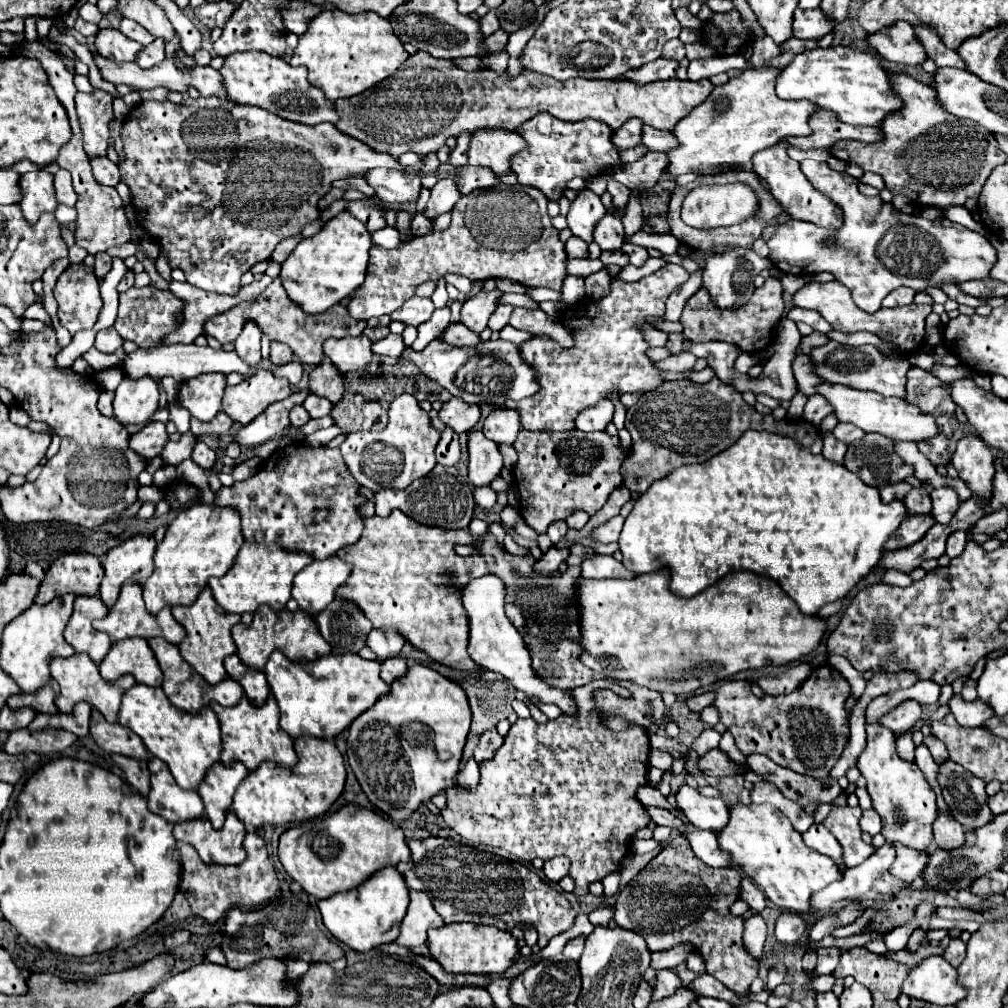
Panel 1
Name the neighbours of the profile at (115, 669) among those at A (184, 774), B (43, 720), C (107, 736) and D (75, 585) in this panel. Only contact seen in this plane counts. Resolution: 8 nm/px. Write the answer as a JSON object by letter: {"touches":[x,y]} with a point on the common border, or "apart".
{"A":{"touches":[148,684]},"B":"apart","C":"apart","D":"apart"}

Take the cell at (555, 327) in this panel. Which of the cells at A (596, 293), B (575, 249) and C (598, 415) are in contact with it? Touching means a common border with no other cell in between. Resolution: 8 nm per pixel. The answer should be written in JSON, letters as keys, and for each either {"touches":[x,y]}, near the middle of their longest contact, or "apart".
{"A":"apart","B":"apart","C":"apart"}

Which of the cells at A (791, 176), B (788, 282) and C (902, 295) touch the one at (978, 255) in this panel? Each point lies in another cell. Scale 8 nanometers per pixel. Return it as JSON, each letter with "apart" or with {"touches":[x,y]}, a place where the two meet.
{"A":{"touches":[825,194]},"B":{"touches":[796,274]},"C":{"touches":[895,289]}}

